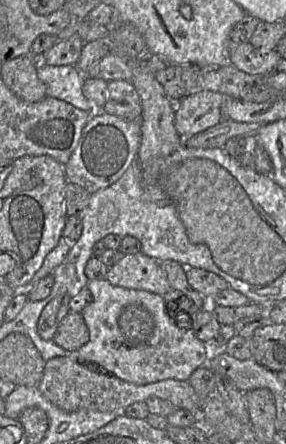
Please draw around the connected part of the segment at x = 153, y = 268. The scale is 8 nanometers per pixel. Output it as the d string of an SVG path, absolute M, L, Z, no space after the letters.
M125 254L108 269L106 278L114 286L144 290L163 296L171 287L160 262L143 254Z

